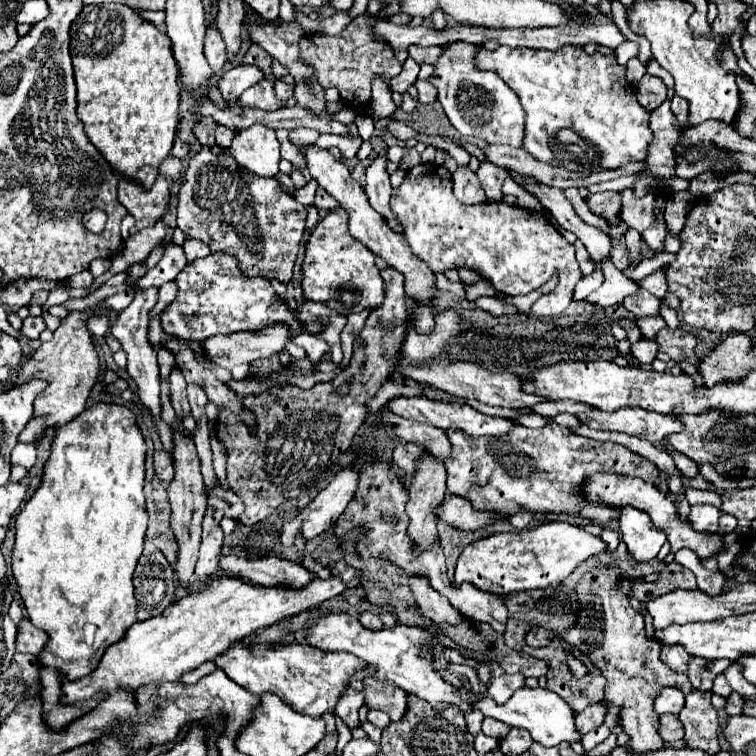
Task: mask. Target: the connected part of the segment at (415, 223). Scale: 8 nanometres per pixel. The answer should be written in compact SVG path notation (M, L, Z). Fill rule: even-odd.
M418 164L406 172L404 182L392 190L392 212L400 218L404 226L404 238L410 244L412 252L424 260L432 272L470 268L506 296L528 294L546 284L558 272L558 286L554 292L550 292L550 300L540 300L544 304L544 316L556 316L564 312L572 302L572 290L582 278L578 262L574 258L574 246L540 212L510 206L506 202L482 202L478 206L466 206L452 194L450 172L438 164Z

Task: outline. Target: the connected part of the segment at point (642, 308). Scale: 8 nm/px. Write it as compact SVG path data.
M638 290L636 294L626 296L622 300L622 306L628 312L632 312L632 316L654 316L654 314L658 314L660 300L654 298L648 290Z

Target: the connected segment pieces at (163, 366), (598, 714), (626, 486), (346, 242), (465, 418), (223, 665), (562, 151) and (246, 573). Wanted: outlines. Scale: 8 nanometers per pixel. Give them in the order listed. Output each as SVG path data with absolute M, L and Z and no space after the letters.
M161 347L157 352L157 360L161 379L169 383L171 371L175 366L174 355L169 350L166 350L166 348Z
M602 702L592 704L592 706L584 708L582 712L576 712L576 730L578 730L578 734L588 734L592 728L602 726L604 716L606 716L606 706Z
M592 474L592 476L586 478L586 482L582 486L582 494L592 504L602 504L602 506L610 506L610 508L634 506L634 508L650 514L654 526L658 530L666 532L672 552L678 552L680 548L690 548L690 550L694 550L698 554L700 560L708 560L708 558L716 558L724 548L722 536L718 532L716 534L696 532L688 520L682 520L678 516L678 510L676 510L674 502L670 500L670 496L660 492L656 488L656 484L652 484L652 482L644 482L640 478L628 478L628 476L620 476L620 474Z
M336 208L328 212L328 216L312 230L306 244L306 258L302 264L304 298L326 304L342 316L378 308L384 302L384 286L374 258L376 256L362 242L348 234L346 210Z
M392 398L386 402L386 408L402 418L408 418L408 420L416 420L416 422L426 422L426 424L432 424L436 428L442 428L442 430L448 430L448 426L458 426L460 430L464 430L468 436L472 438L480 438L480 436L502 436L506 434L508 430L512 430L512 426L516 426L512 420L508 418L492 418L492 416L484 416L480 414L478 410L470 408L468 404L462 404L462 402L444 402L444 400L428 400L428 398Z
M246 640L234 642L224 654L220 654L216 660L216 666L226 672L230 680L244 686L252 694L260 696L264 692L272 692L280 696L288 706L292 706L296 712L320 718L324 712L334 710L340 694L344 688L348 688L350 678L354 672L364 670L364 662L360 662L354 654L346 652L332 652L332 650L320 650L310 644L252 644Z
M566 44L554 52L508 46L488 50L484 46L478 46L474 54L474 66L478 70L496 72L518 94L520 104L526 112L522 148L536 160L576 172L614 170L630 160L646 160L648 144L652 140L652 130L648 128L650 112L636 102L632 84L624 78L626 68L620 66L612 54L586 54L582 46L572 44Z
M236 554L222 556L220 566L226 572L232 572L232 576L240 576L252 584L286 584L300 588L310 582L314 574L310 574L302 564L282 560L276 556L270 558L238 558Z

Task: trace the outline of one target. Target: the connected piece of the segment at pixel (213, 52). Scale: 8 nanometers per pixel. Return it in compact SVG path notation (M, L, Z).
M210 22L206 26L206 40L204 40L204 56L208 60L208 64L212 66L214 72L222 70L224 62L226 62L226 44L220 36L220 30L216 26L216 22Z

